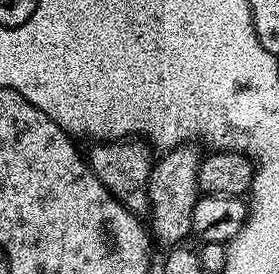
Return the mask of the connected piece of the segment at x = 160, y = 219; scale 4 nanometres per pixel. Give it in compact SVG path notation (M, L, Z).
M181 144L173 150L163 151L153 161L152 171L148 177L148 212L146 226L150 231L150 238L163 248L175 248L185 241L184 237L192 234L192 213L196 199L201 197L200 185L198 184L198 166L202 157L202 150L196 144Z

